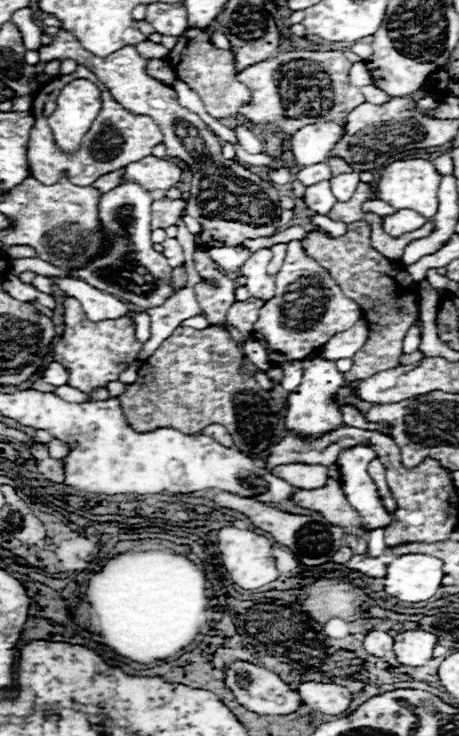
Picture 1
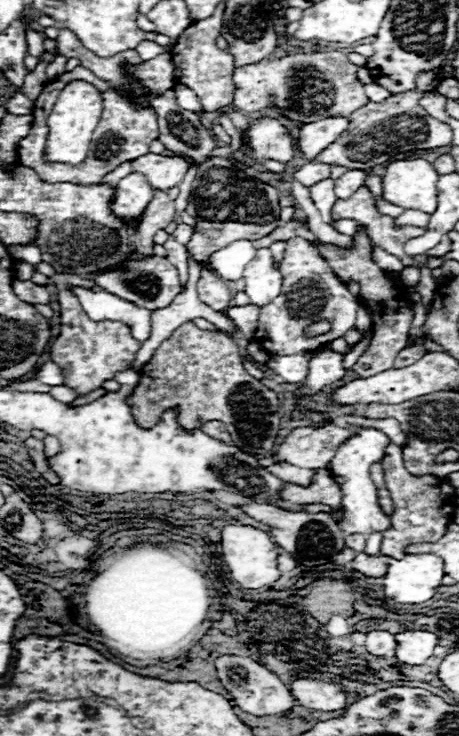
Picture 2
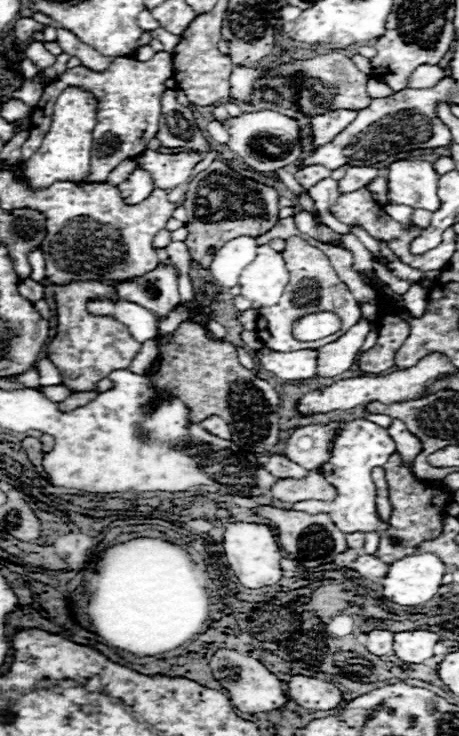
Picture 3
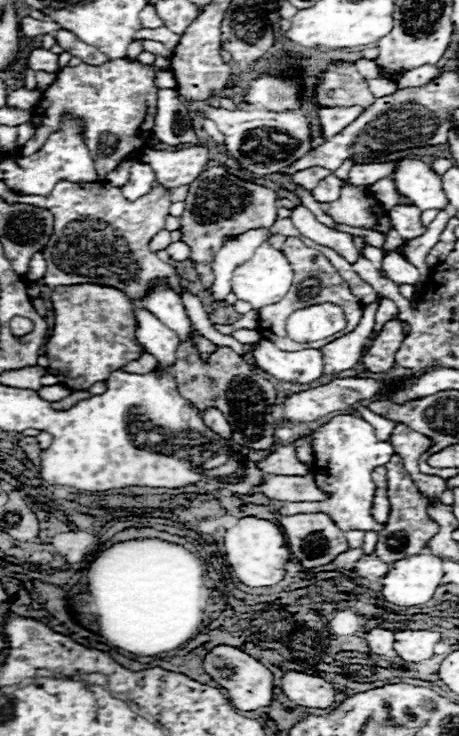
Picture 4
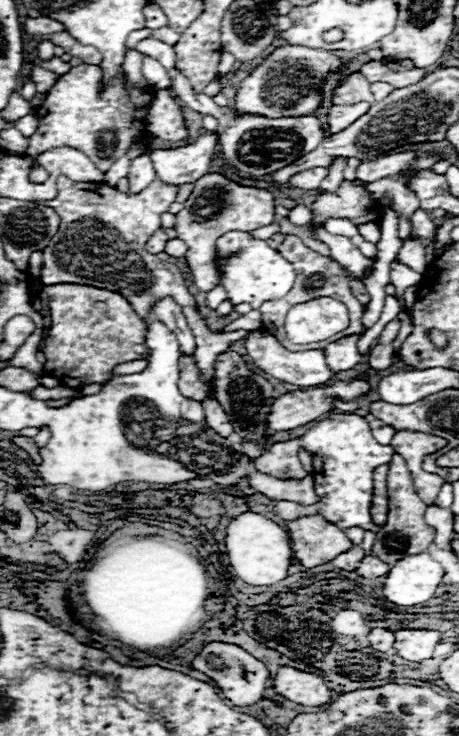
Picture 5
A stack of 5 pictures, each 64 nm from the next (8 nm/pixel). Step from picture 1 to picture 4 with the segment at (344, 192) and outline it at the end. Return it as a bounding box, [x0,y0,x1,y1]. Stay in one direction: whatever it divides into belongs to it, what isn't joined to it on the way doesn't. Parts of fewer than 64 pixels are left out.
[348,160,398,186]

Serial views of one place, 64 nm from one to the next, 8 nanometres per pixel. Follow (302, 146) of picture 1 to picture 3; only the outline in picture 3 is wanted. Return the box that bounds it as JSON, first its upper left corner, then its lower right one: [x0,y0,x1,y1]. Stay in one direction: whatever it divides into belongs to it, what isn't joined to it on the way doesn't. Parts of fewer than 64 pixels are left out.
[312,110,358,146]

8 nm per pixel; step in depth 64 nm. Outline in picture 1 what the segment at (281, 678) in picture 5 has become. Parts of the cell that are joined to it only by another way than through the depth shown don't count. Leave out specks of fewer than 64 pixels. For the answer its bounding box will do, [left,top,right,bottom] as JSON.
[296,682,352,714]

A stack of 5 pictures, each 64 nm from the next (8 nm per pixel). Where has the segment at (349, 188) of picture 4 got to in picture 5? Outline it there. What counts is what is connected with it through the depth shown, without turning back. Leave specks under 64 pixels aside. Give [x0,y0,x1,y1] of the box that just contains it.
[310,180,380,226]

